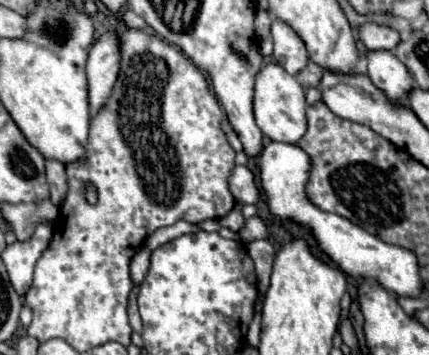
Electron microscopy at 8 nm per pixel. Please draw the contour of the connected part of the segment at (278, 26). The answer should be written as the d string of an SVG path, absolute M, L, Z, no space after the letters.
M274 19L272 23L272 39L274 39L274 59L280 63L290 75L300 73L308 63L308 53L304 41L288 27L284 21Z

